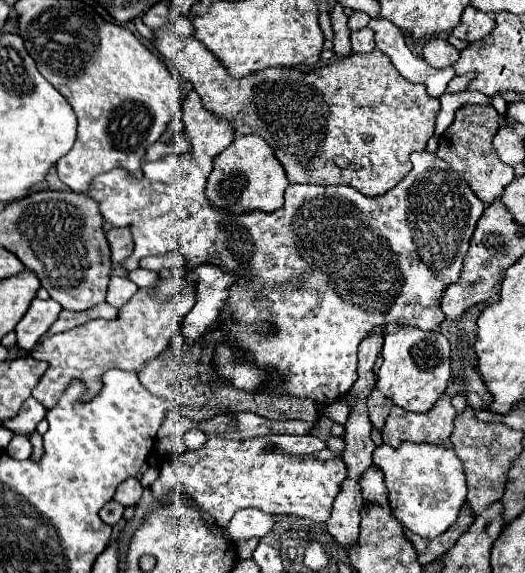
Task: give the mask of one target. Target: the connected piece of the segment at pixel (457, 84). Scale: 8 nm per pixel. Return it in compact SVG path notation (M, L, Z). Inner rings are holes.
M468 73L468 75L464 75L464 77L454 77L452 79L452 83L448 83L448 93L456 93L456 91L466 91L468 89L468 85L470 85L470 81L474 81L474 73Z

